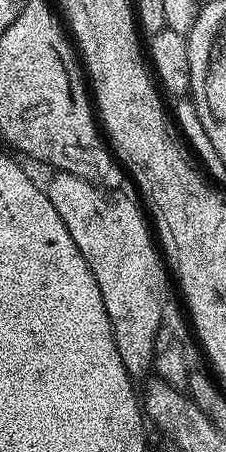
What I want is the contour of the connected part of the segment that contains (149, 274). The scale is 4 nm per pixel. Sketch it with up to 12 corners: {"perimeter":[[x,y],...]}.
{"perimeter":[[45,183],[101,289],[117,353],[143,371],[169,271],[122,190]]}

